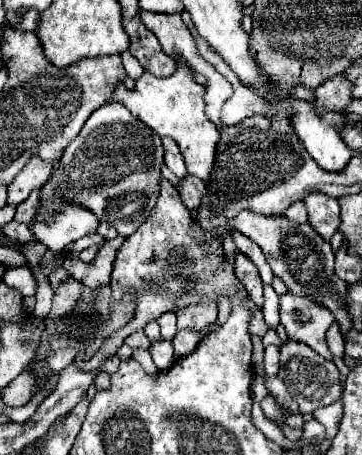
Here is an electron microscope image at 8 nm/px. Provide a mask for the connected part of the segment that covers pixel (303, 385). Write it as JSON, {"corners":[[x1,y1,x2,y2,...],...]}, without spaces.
{"corners":[[287,339,279,347,279,377,287,385,289,393,293,399,299,403,301,413,315,413,319,407,331,405,333,401,339,399,341,395,341,385,339,385,339,371,333,361,327,361,325,357,317,355,311,347]]}

